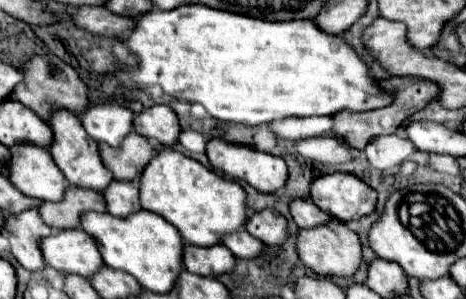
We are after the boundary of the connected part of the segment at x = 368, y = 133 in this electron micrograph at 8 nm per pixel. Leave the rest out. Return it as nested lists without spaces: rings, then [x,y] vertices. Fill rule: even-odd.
[[[393,76],[389,80],[383,80],[383,86],[393,92],[395,100],[389,108],[379,108],[377,112],[341,112],[341,116],[333,116],[333,130],[337,132],[339,138],[343,138],[351,148],[359,148],[363,150],[369,140],[377,138],[377,136],[385,136],[385,134],[395,134],[395,130],[415,112],[423,110],[429,102],[439,98],[439,86],[431,84],[429,80],[423,78],[413,78],[413,76]]]

